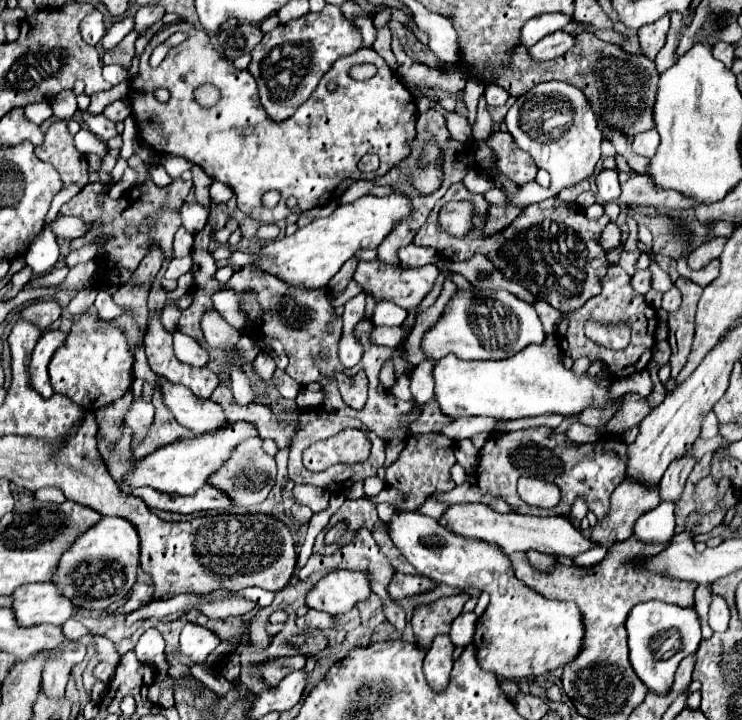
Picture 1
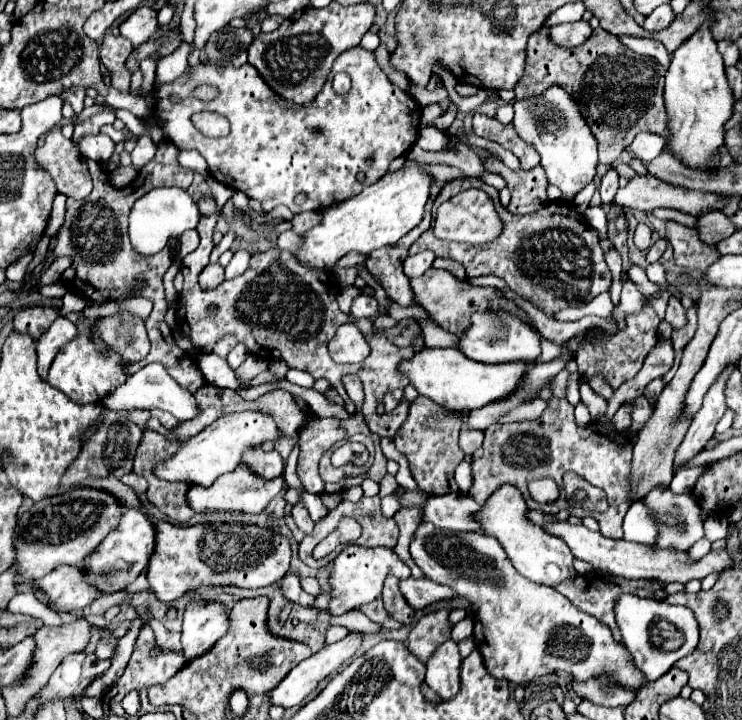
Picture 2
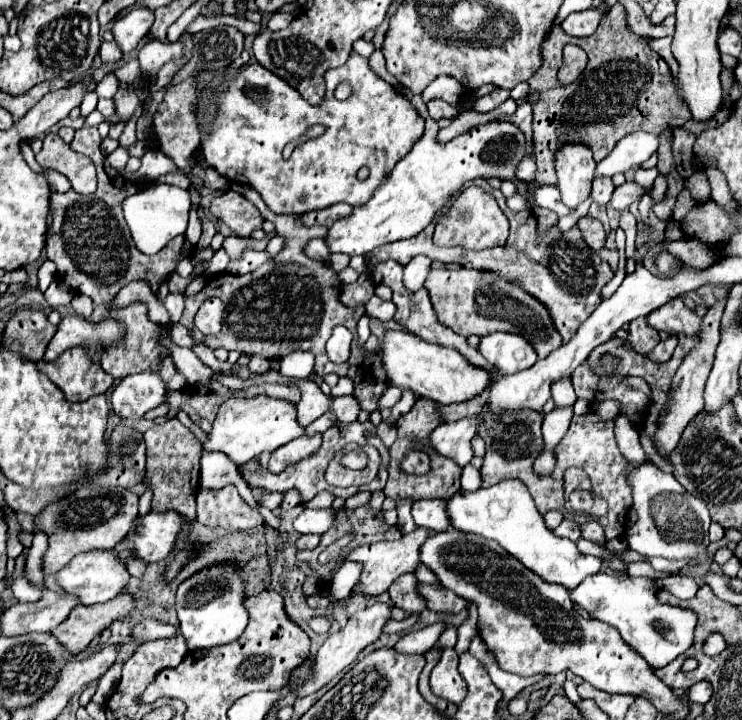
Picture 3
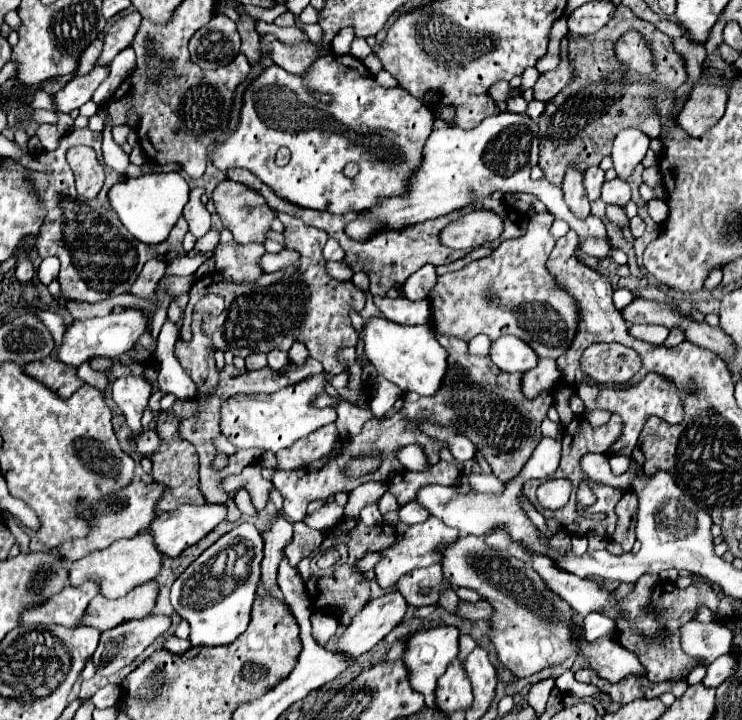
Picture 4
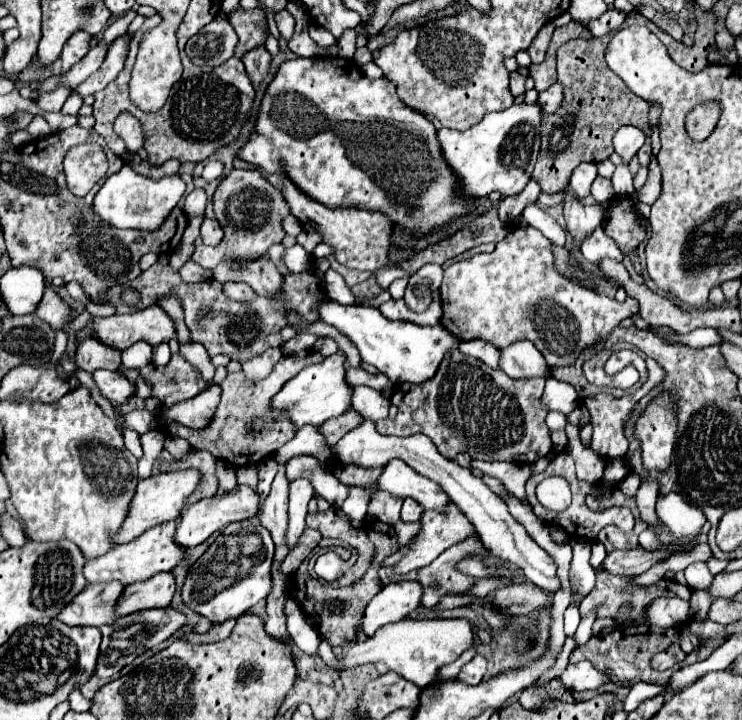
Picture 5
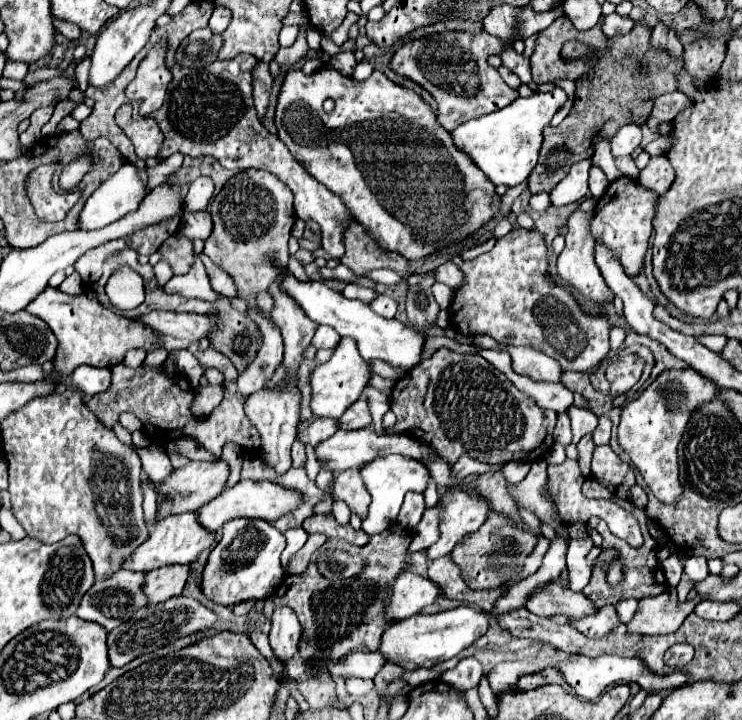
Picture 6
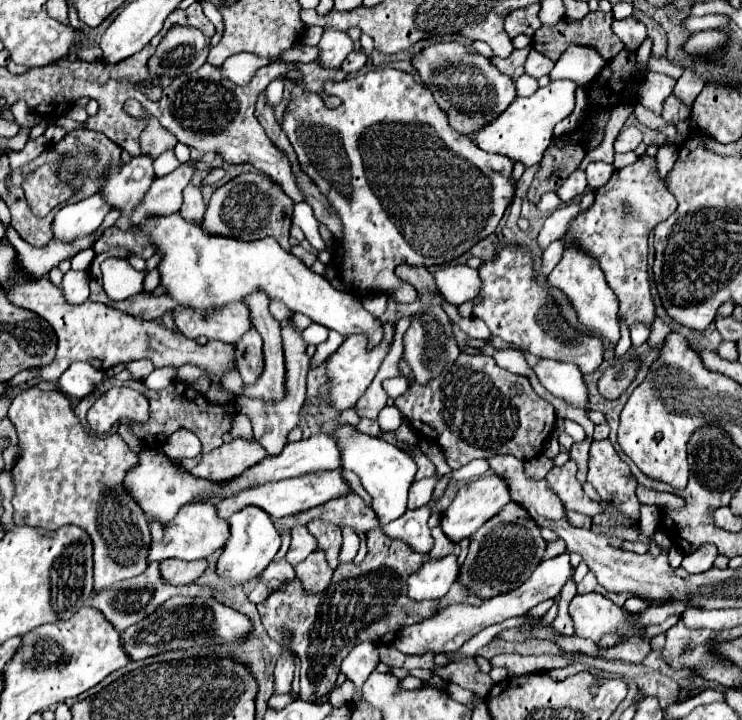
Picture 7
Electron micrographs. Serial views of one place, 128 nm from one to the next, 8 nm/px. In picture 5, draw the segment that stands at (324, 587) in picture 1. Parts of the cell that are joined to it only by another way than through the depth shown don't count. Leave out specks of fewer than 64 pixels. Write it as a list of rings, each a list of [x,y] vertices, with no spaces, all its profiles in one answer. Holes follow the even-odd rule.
[[[448,502],[444,512],[424,512],[422,528],[418,532],[412,550],[396,564],[398,574],[406,574],[410,570],[418,570],[434,562],[448,546],[462,542],[472,534],[472,524],[456,504]]]

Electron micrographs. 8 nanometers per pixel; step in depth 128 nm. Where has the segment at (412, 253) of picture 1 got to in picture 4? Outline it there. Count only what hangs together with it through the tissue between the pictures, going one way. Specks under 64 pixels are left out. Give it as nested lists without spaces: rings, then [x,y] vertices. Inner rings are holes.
[[[424,264],[420,270],[416,270],[416,272],[404,282],[404,286],[402,286],[404,296],[406,296],[408,300],[412,300],[412,302],[428,298],[428,294],[432,292],[432,288],[434,288],[434,284],[436,284],[436,278],[438,278],[436,266]]]

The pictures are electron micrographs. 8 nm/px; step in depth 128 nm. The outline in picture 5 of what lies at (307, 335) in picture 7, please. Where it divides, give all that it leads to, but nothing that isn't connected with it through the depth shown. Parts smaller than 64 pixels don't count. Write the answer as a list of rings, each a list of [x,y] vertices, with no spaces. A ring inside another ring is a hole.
[[[318,338],[316,344],[312,346],[316,352],[322,352],[324,356],[332,356],[336,350],[338,350],[338,344],[332,340],[332,338]]]

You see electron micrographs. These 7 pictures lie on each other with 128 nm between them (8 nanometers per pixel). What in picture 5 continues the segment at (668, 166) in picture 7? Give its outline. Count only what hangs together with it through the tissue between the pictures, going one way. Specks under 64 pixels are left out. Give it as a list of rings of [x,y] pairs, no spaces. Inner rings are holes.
[[[652,156],[652,160],[650,160],[650,164],[648,164],[648,180],[646,180],[646,184],[636,192],[638,194],[638,198],[640,198],[640,202],[644,202],[644,204],[654,204],[656,202],[656,198],[660,196],[660,188],[662,188],[662,176],[660,176],[660,166],[658,166],[658,160]]]

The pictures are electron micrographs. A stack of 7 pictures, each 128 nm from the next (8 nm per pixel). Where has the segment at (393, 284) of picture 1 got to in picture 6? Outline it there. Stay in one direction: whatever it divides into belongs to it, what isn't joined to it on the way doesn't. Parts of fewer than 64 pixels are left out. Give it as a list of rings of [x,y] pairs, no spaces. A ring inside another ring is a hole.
[[[516,230],[496,240],[496,246],[460,266],[466,282],[456,290],[450,306],[450,322],[466,336],[490,334],[512,346],[536,348],[560,362],[564,370],[588,372],[608,356],[606,316],[586,316],[572,294],[548,276],[546,246],[538,232]]]

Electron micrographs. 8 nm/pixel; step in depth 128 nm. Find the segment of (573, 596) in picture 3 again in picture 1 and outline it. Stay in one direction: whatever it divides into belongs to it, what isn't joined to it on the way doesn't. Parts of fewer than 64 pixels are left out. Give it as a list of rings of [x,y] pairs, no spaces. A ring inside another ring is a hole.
[[[666,602],[636,604],[626,620],[630,662],[638,678],[654,692],[666,694],[674,682],[674,672],[682,658],[694,654],[700,646],[700,618],[694,608],[680,608]]]

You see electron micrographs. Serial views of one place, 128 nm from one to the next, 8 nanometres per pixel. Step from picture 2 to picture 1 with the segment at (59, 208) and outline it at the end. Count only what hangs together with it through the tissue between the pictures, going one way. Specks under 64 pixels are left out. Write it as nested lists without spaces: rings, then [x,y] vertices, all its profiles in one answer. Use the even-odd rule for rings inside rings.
[[[58,214],[58,216],[50,222],[50,228],[52,228],[54,236],[56,236],[56,238],[62,238],[62,240],[72,240],[72,238],[84,236],[84,232],[86,232],[86,224],[84,224],[80,218],[64,216],[64,214]]]

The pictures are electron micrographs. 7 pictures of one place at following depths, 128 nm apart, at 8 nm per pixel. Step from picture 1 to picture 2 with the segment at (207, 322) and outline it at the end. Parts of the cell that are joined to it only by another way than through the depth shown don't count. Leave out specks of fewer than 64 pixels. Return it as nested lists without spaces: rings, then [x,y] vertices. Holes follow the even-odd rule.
[[[226,336],[226,338],[222,338],[222,340],[218,340],[218,344],[214,346],[214,354],[218,354],[220,358],[226,358],[228,356],[228,352],[232,350],[236,346],[236,340],[232,338],[232,336]]]

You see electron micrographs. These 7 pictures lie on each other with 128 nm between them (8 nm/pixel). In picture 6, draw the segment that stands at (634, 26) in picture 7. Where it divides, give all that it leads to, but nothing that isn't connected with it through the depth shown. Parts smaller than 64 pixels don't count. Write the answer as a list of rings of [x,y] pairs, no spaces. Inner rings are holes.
[[[616,12],[608,14],[602,24],[602,30],[606,36],[624,36],[624,34],[630,34],[632,28],[634,28],[634,20],[628,16],[620,16]]]

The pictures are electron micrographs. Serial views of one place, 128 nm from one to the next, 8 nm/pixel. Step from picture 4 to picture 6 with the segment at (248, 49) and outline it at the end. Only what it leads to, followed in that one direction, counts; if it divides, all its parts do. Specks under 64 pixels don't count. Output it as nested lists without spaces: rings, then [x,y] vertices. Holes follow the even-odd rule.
[[[258,62],[258,66],[254,68],[254,108],[256,108],[260,120],[264,120],[264,116],[266,116],[270,90],[272,90],[272,76],[268,72],[268,64]]]

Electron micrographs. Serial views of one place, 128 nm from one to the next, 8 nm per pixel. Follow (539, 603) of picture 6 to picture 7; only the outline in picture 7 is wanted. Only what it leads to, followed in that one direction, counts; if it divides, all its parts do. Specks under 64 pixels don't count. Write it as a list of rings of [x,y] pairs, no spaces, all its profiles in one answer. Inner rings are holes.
[[[576,594],[570,602],[570,618],[574,622],[574,634],[578,638],[590,638],[600,642],[606,634],[618,634],[618,644],[636,636],[644,636],[646,628],[634,622],[632,612],[612,604],[612,600],[602,594]]]

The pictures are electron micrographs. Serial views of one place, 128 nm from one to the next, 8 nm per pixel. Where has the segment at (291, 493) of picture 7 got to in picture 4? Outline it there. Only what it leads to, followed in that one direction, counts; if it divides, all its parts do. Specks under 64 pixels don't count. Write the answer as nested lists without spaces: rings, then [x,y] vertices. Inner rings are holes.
[[[184,504],[172,512],[162,512],[158,514],[158,518],[150,524],[150,532],[154,534],[156,540],[156,548],[164,554],[164,556],[180,556],[180,552],[184,552],[186,548],[194,546],[196,542],[200,542],[206,534],[210,534],[220,522],[226,520],[228,514],[228,506],[226,504],[202,504],[202,506],[194,506],[194,504]]]

